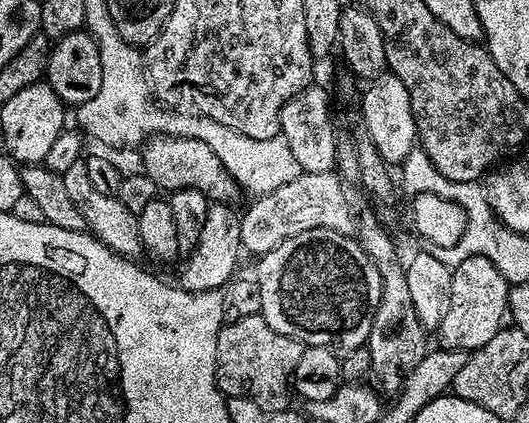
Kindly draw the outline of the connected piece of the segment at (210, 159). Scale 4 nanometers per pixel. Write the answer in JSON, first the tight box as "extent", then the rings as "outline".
{"extent":[141,134,240,204],"outline":[[[172,134],[151,136],[146,139],[141,147],[142,166],[141,169],[153,180],[162,192],[173,192],[184,188],[196,188],[198,192],[204,192],[214,204],[237,203],[240,183],[233,174],[220,164],[220,158],[204,140],[195,138],[179,138]]]}

